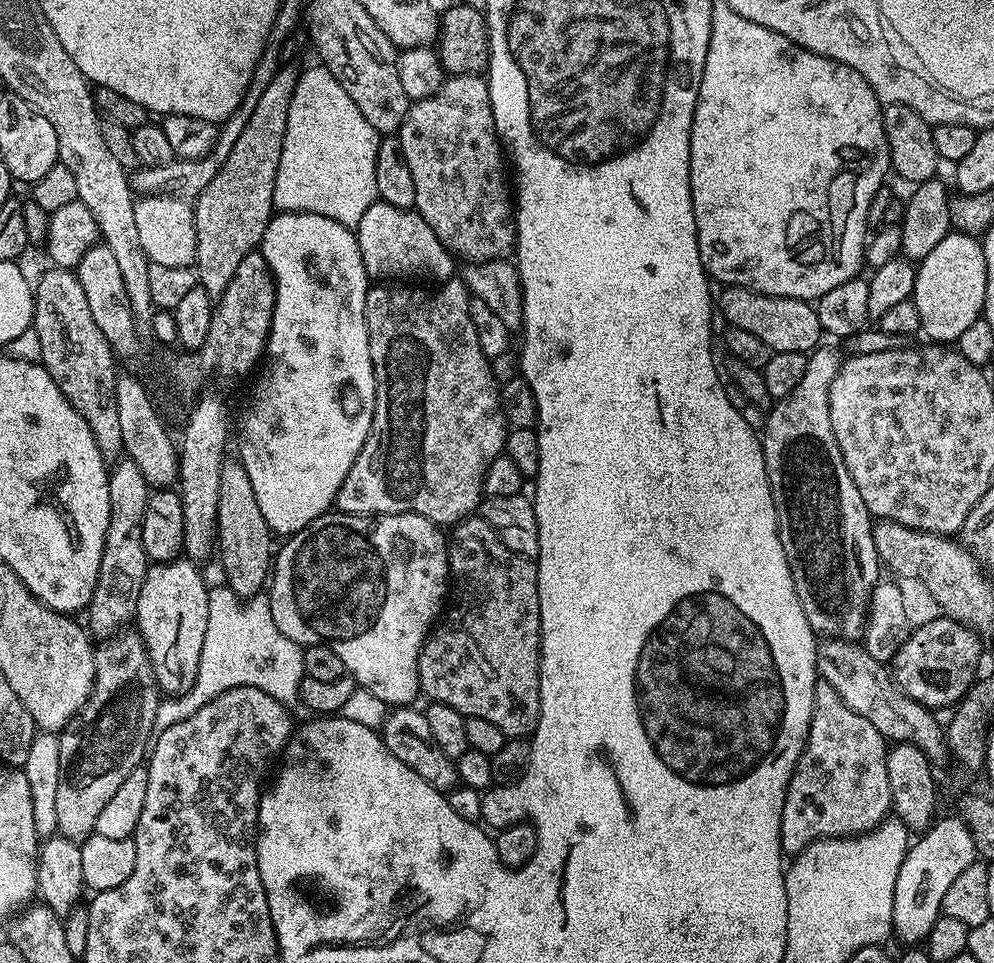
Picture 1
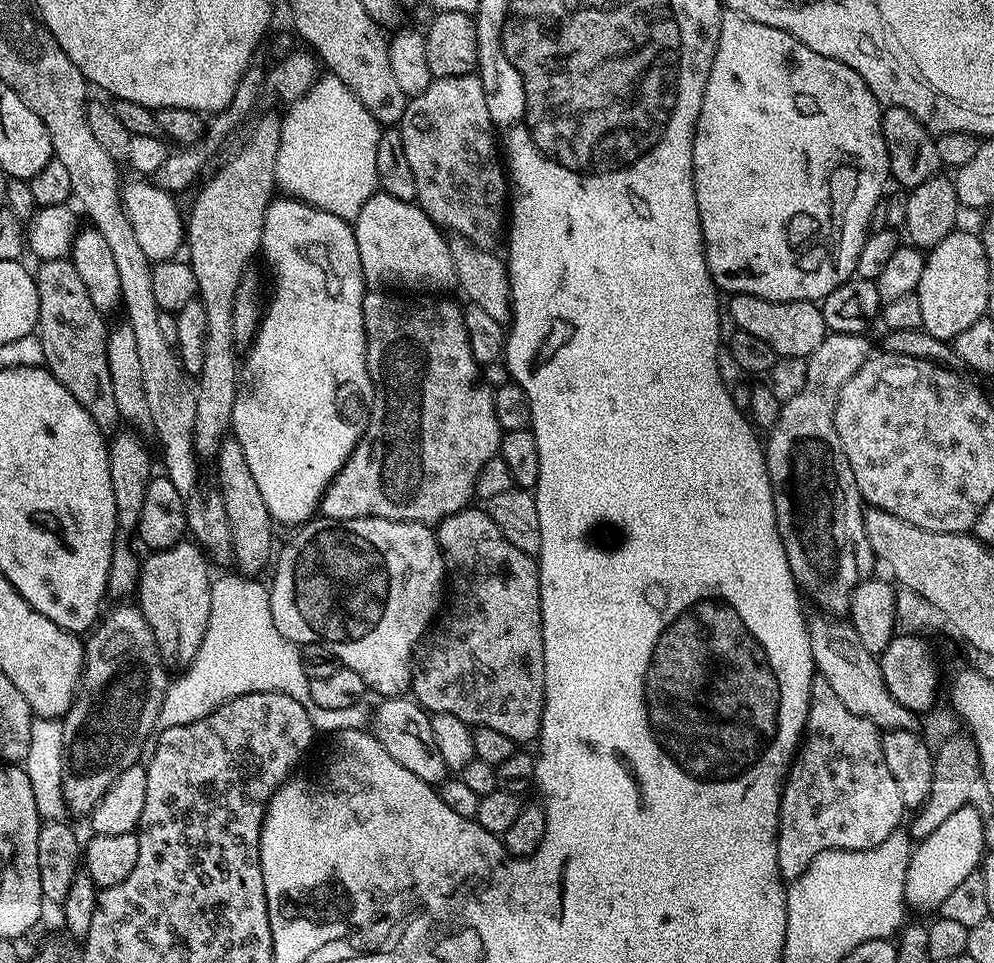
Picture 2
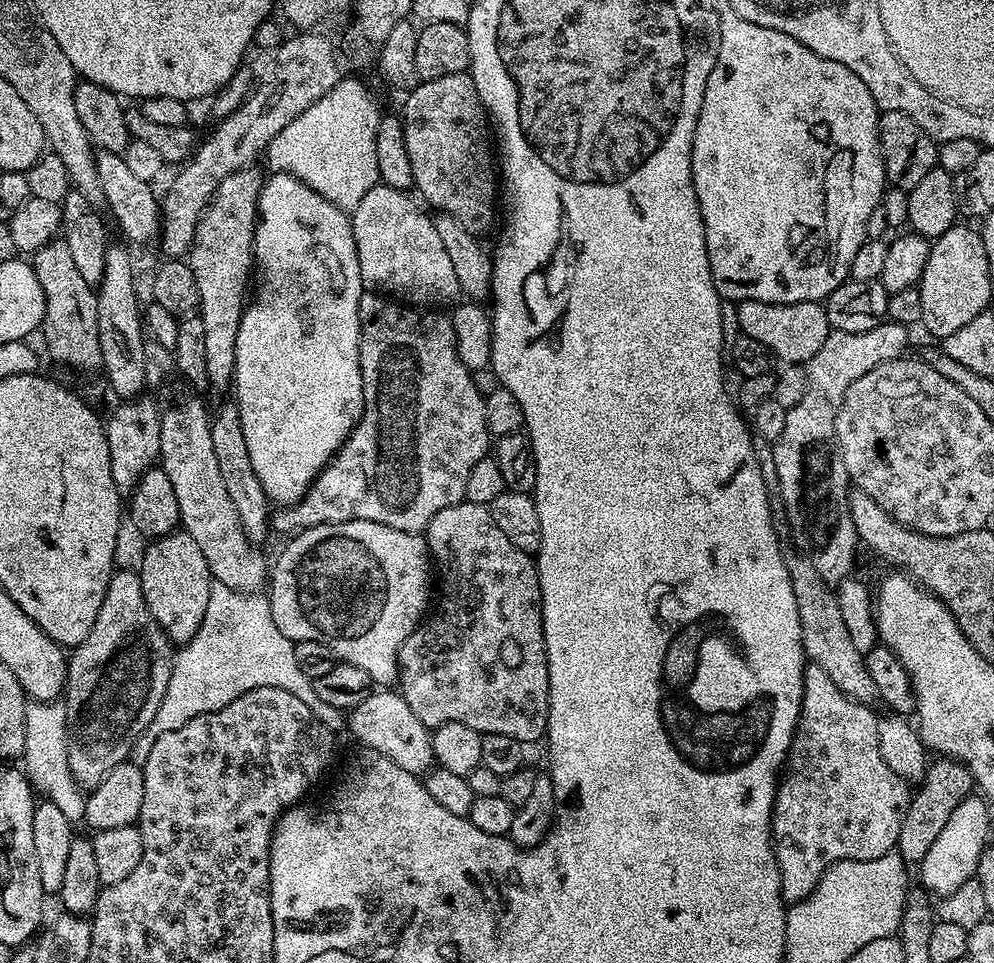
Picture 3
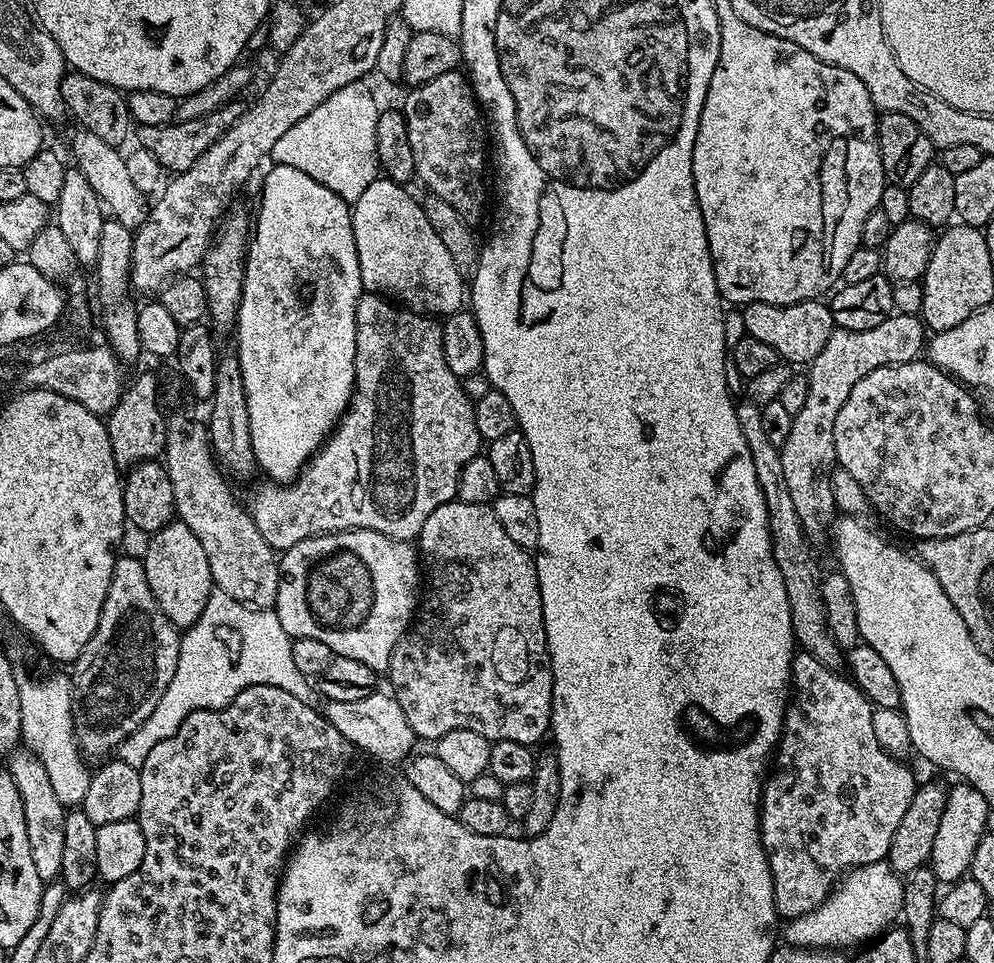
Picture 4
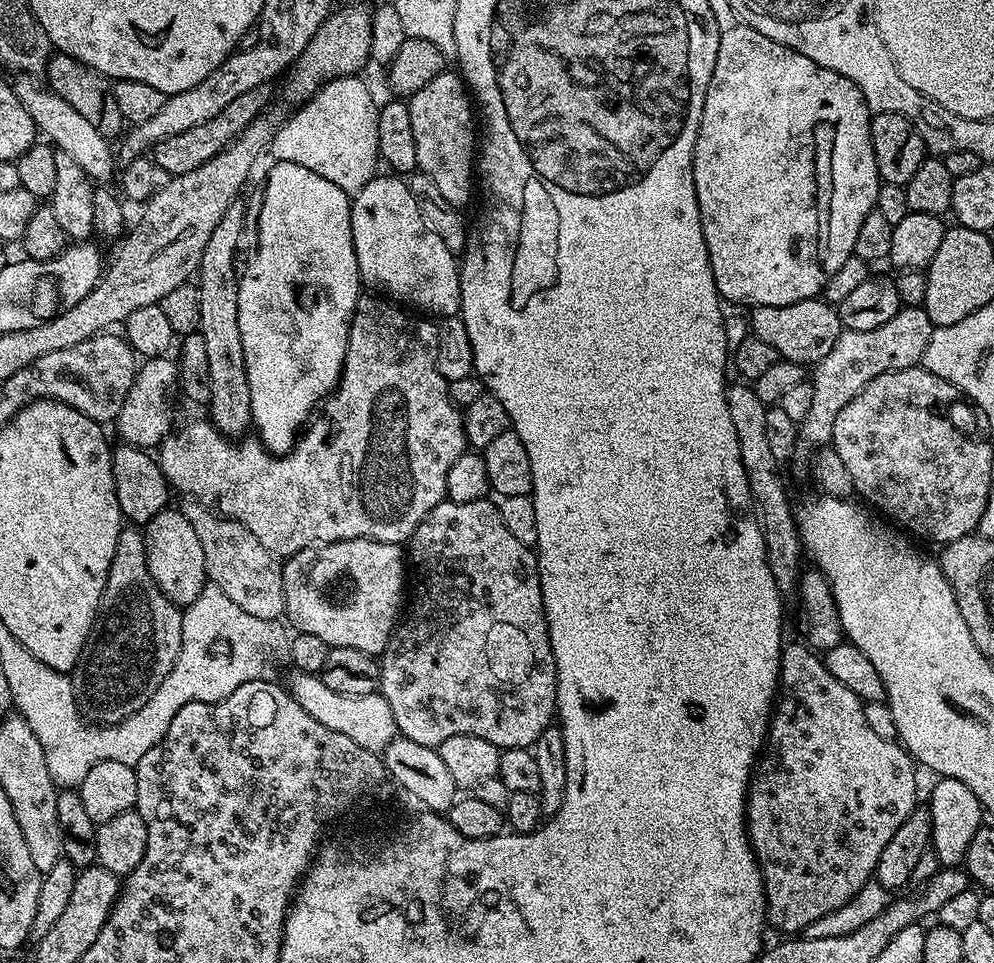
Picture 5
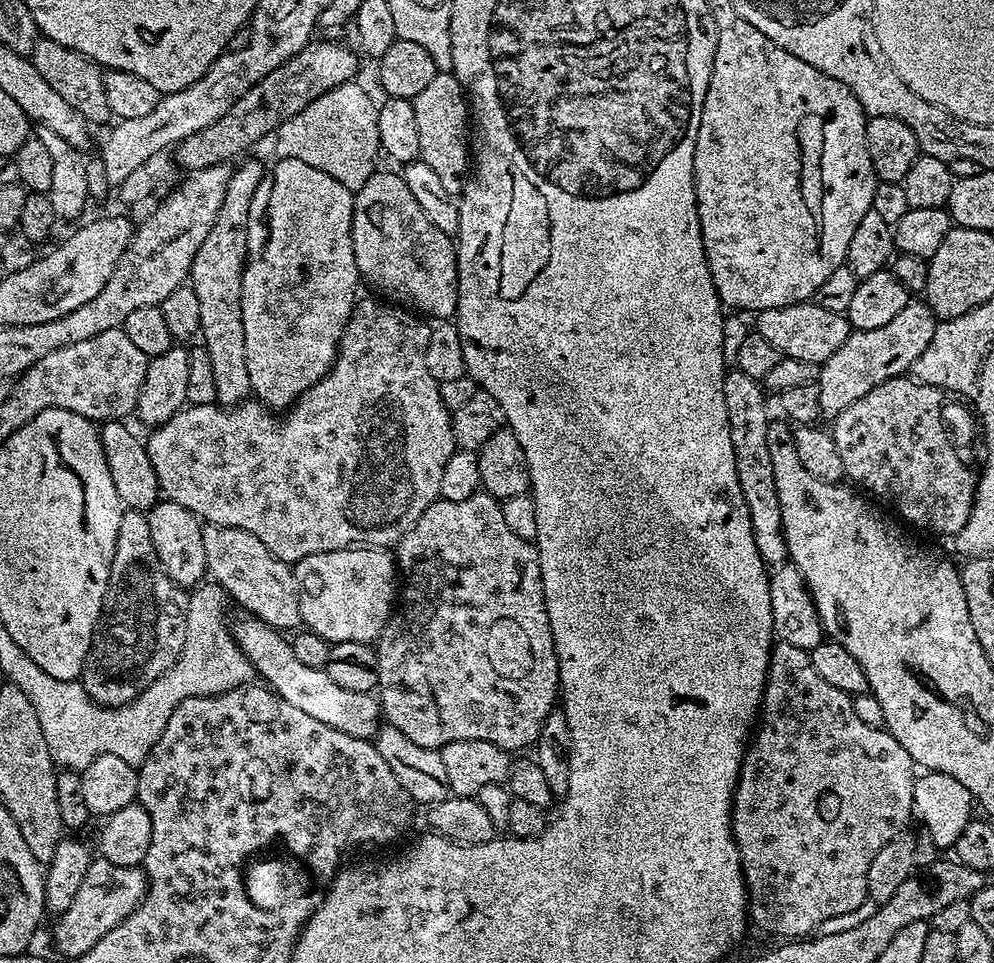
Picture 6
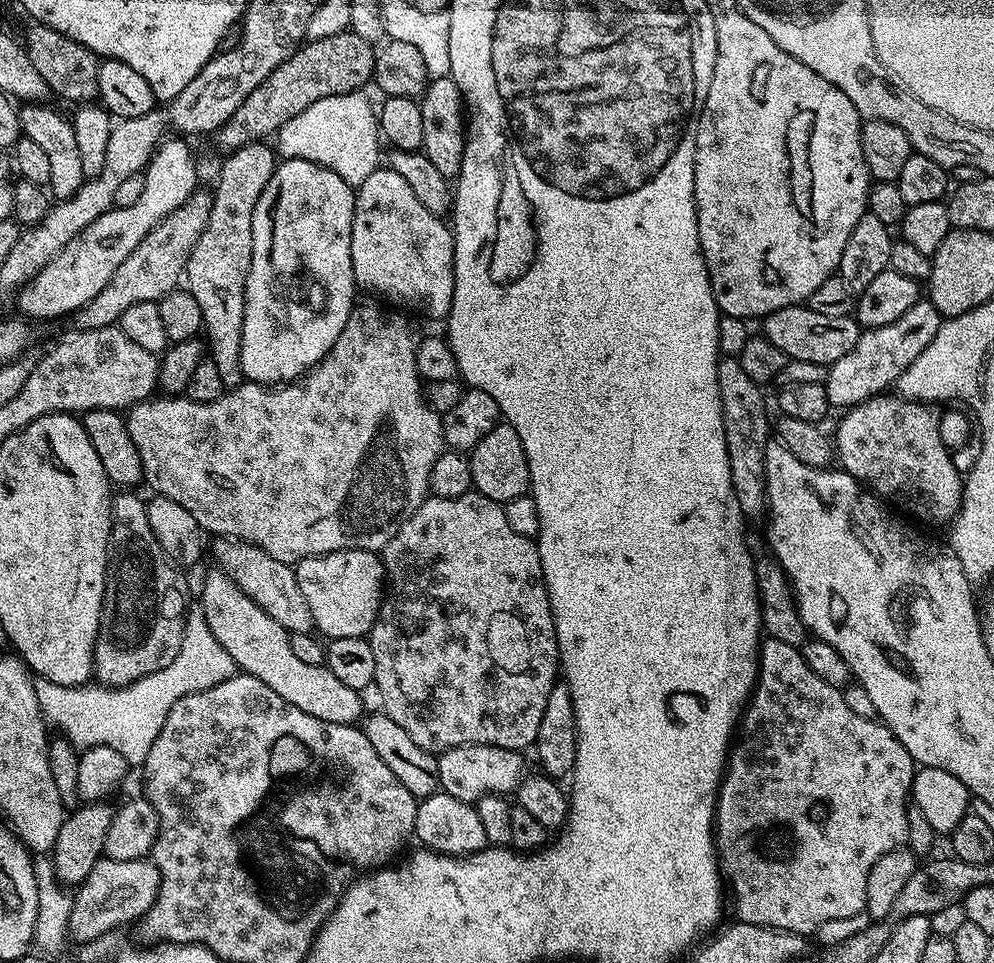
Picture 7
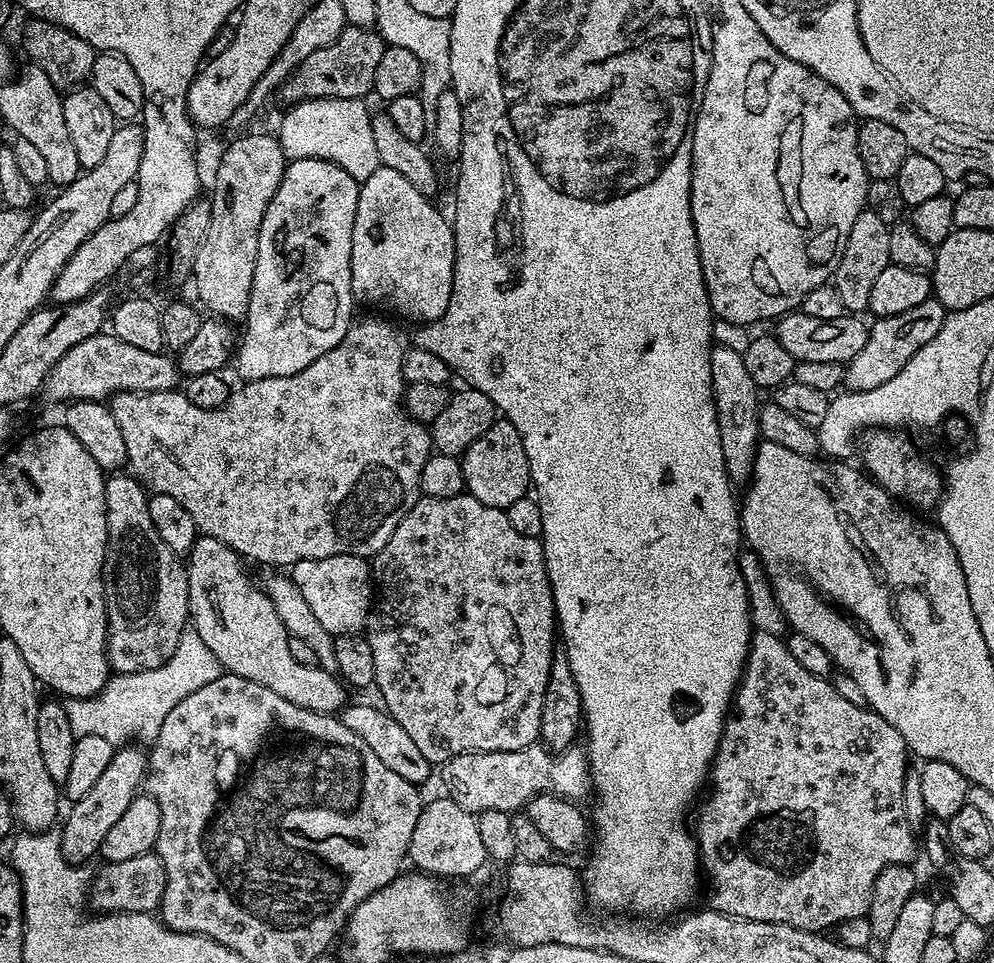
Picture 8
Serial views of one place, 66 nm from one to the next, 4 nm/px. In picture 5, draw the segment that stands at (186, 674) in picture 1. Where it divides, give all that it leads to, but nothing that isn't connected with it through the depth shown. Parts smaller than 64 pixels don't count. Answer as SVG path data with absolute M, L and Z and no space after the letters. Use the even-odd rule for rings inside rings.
M169 506L162 509L146 525L148 542L148 569L154 582L164 591L164 595L177 606L187 606L200 597L206 583L206 558L202 554L202 542L194 526L183 514Z

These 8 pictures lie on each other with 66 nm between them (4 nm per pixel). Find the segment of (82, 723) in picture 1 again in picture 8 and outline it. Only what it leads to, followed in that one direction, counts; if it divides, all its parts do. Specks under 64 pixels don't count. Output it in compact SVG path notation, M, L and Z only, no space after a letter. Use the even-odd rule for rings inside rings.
M112 474L105 479L106 522L108 541L104 555L104 605L108 619L108 667L113 673L145 672L162 666L178 650L178 642L189 623L188 574L183 567L168 564L160 556L169 555L168 544L162 542L154 522L150 522L149 493L132 474Z

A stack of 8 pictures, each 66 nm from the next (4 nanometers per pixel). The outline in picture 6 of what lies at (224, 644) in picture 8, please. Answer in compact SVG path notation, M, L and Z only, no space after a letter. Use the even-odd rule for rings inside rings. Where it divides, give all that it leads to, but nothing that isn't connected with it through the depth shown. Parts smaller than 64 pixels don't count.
M257 618L246 619L237 622L234 641L252 663L255 675L267 687L286 698L290 706L298 706L298 710L310 714L310 718L318 718L318 722L326 722L326 726L334 726L334 730L342 730L344 734L363 740L375 737L382 720L382 709L375 695L345 690L338 686L338 682L332 681L330 674L326 674L322 668L302 666L302 662L294 658L289 637L283 631Z

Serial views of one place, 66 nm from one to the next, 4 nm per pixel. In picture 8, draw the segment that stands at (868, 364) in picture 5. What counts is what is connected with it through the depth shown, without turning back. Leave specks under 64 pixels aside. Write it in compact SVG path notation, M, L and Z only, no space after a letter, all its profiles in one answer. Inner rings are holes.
M934 298L922 302L922 306L914 306L914 310L906 310L903 314L881 316L871 321L868 330L868 341L854 358L848 361L844 370L844 384L853 392L874 390L874 386L882 386L882 382L890 382L938 330L942 330L946 310Z

